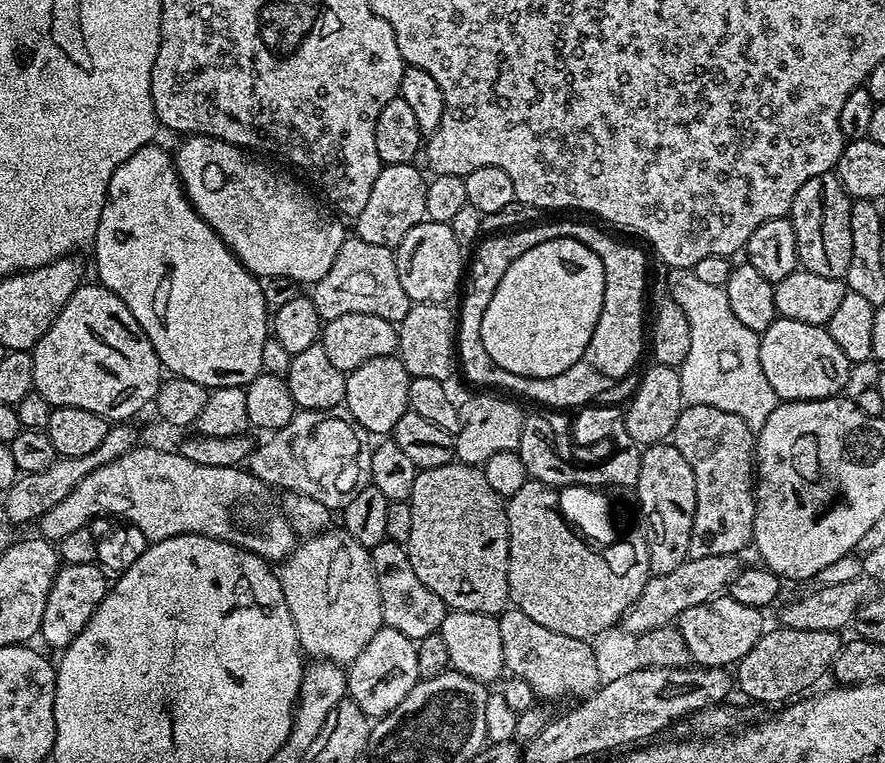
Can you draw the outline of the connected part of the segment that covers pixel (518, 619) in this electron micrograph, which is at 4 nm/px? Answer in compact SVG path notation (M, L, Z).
M514 606L499 613L498 631L502 637L505 669L526 682L541 701L560 700L564 695L587 698L600 687L600 661L589 641L546 630L546 626L534 622L534 618L526 618Z

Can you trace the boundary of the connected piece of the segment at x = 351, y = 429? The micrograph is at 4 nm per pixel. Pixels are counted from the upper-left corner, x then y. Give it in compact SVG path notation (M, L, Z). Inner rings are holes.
M336 410L297 411L296 417L271 433L265 444L253 447L246 461L247 471L273 490L306 494L306 498L314 498L322 506L343 510L366 486L366 456L360 453L361 433L357 425L340 414Z

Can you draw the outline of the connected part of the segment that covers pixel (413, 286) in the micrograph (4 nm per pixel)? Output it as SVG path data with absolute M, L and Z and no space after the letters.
M426 218L418 226L414 226L414 230L406 234L406 238L402 238L394 251L398 279L409 300L417 304L442 304L451 301L452 295L457 295L456 287L459 284L461 287L462 277L466 272L466 252L454 239L451 224L439 224Z

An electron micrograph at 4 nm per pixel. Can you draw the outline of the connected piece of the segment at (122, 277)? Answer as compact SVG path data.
M153 142L142 146L134 154L130 154L130 158L126 158L126 162L122 162L122 166L118 166L118 170L114 170L114 174L110 178L106 202L100 215L94 241L96 272L100 275L97 276L99 283L109 288L114 294L118 294L118 298L122 298L122 302L126 302L130 314L134 314L134 318L138 318L138 326L142 326L146 338L150 338L161 365L167 371L169 368L169 373L172 376L190 378L190 382L198 382L203 388L209 390L214 388L244 388L254 377L260 375L262 350L270 338L270 313L262 298L261 281L244 268L242 262L224 244L219 234L196 213L192 203L188 201L188 195L184 193L184 188L180 184L180 175L176 172L173 157L170 152L164 148L159 148L158 145L159 143Z

